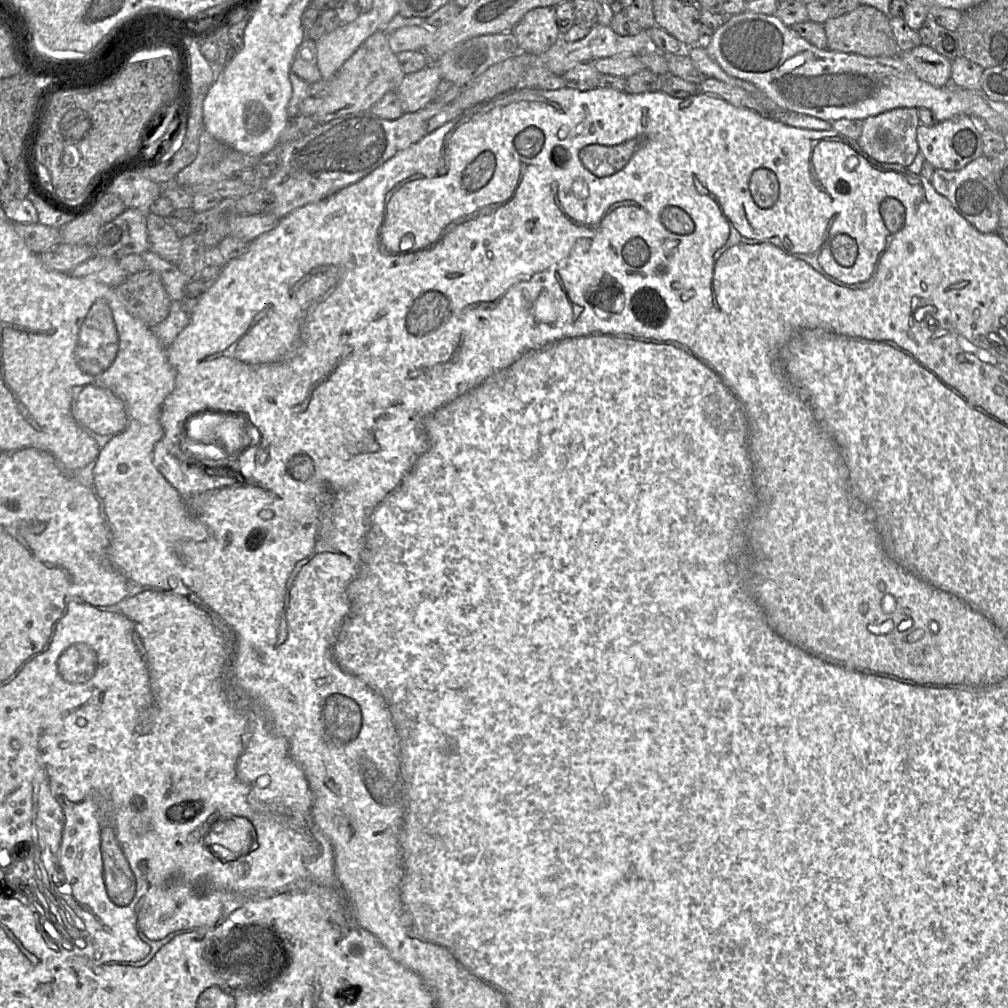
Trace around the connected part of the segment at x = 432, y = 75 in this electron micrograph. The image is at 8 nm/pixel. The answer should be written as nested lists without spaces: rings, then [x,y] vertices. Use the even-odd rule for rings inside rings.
[[[436,64],[406,74],[396,89],[403,113],[413,113],[429,105],[441,80],[442,74]]]

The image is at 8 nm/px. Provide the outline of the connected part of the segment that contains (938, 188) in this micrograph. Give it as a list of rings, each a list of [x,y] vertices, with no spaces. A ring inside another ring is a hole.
[[[982,155],[964,168],[955,171],[935,168],[930,183],[935,191],[946,198],[952,207],[977,231],[981,233],[996,232],[999,222],[998,204],[990,158]]]

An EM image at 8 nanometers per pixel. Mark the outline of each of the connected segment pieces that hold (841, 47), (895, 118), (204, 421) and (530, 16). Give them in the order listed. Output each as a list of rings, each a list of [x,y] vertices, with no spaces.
[[[858,6],[852,11],[829,18],[824,24],[827,49],[865,57],[894,56],[899,53],[888,15],[871,6]]]
[[[895,108],[863,119],[861,134],[856,142],[861,150],[872,159],[907,168],[919,152],[916,140],[919,125],[917,108]]]
[[[231,411],[217,414],[203,414],[190,419],[186,429],[189,437],[202,433],[207,439],[216,440],[223,451],[235,453],[241,446],[242,422],[231,416]]]
[[[540,7],[527,12],[511,31],[521,52],[541,54],[547,51],[561,36],[555,15],[555,7]]]

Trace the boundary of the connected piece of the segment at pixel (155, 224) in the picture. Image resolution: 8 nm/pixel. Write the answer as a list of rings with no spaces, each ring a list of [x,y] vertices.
[[[147,212],[146,225],[149,250],[177,265],[182,238],[176,234],[166,217]]]

